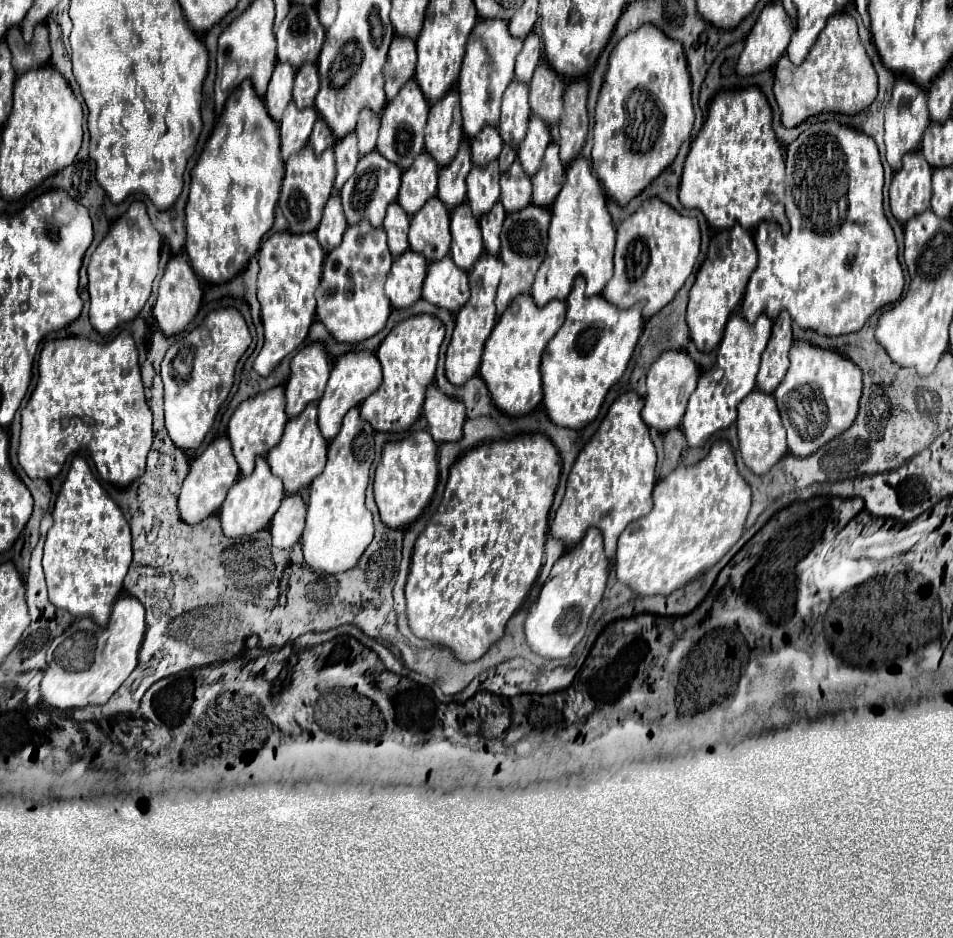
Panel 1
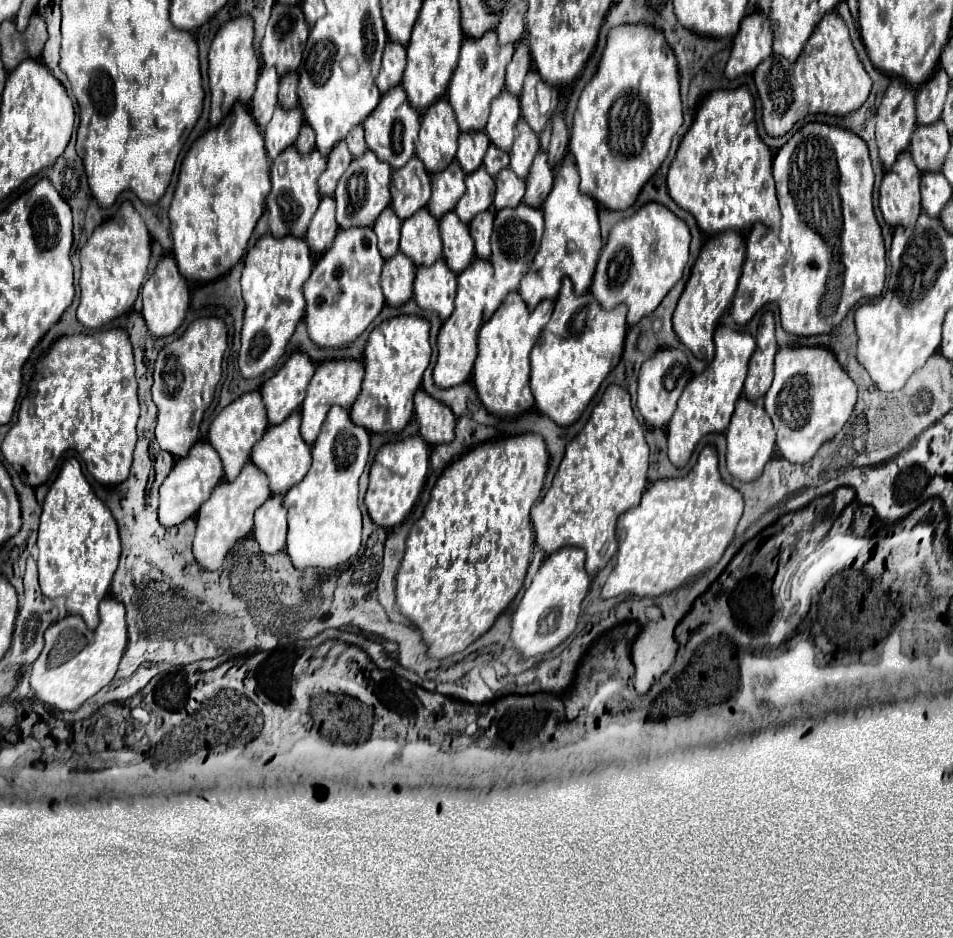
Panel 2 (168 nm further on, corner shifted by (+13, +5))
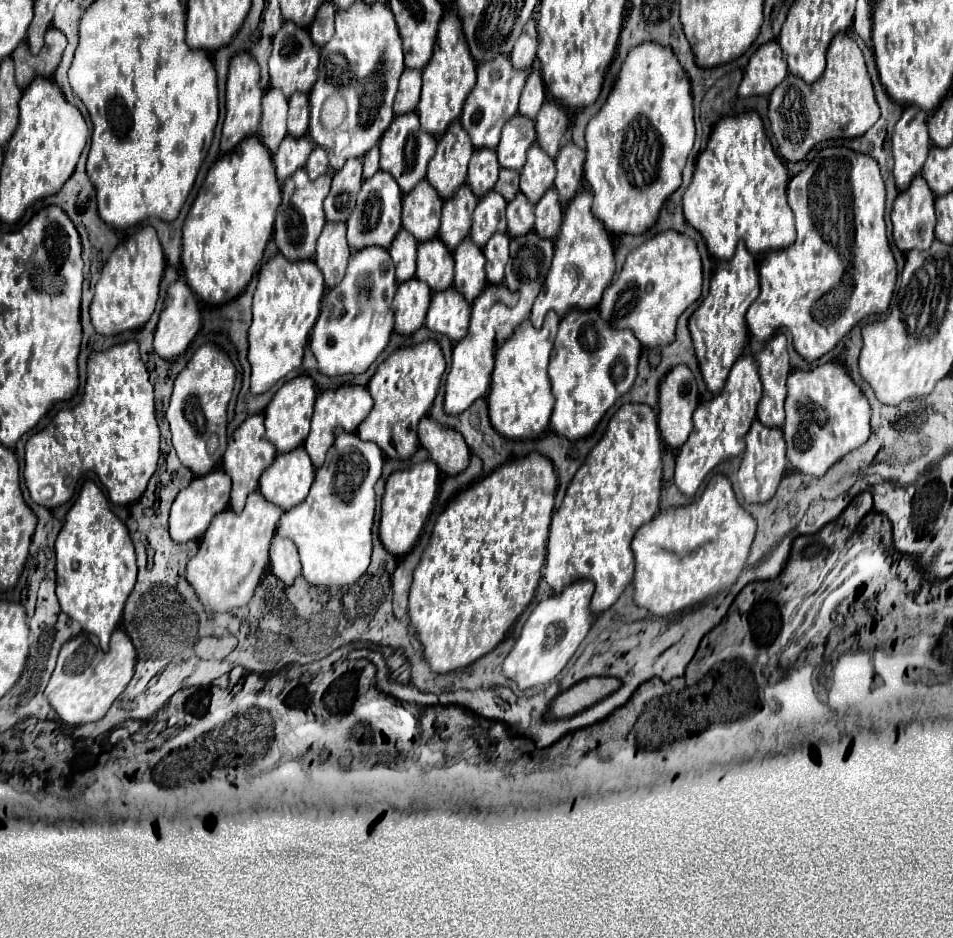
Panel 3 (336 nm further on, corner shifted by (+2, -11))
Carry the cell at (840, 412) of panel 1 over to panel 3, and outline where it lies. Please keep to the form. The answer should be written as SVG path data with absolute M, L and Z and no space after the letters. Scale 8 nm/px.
M827 362L809 372L793 370L787 380L783 424L787 458L791 466L809 476L823 476L837 460L867 442L869 418L869 400L841 364Z

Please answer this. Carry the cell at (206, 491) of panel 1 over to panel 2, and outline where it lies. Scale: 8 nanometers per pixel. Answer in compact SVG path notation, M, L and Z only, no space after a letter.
M196 442L186 458L176 460L174 468L170 470L170 474L160 486L160 506L158 506L160 524L170 528L196 516L200 504L208 500L210 492L222 480L222 476L224 476L224 470L222 470L222 460L218 452L208 442Z

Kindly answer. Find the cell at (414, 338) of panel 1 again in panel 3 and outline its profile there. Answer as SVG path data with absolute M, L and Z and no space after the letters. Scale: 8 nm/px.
M423 340L419 344L395 350L385 362L379 364L377 372L367 384L375 406L367 420L357 428L357 436L361 440L375 442L389 458L409 458L419 446L417 424L429 414L443 372L445 358L437 340Z

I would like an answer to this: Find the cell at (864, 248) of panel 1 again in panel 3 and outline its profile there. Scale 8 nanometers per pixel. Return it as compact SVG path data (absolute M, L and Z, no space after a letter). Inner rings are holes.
M845 146L823 148L805 170L791 178L787 186L789 206L795 214L797 238L793 246L769 250L761 262L761 294L747 310L747 328L751 336L759 342L765 342L775 328L789 328L793 336L795 350L807 360L813 362L835 348L835 344L865 316L881 314L889 308L895 282L897 282L897 264L887 240L885 228L885 186L879 174L879 164L861 152L855 152ZM847 168L849 170L849 204L847 204Z

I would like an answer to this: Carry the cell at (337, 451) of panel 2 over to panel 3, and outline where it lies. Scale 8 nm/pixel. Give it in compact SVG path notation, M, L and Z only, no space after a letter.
M335 430L333 446L327 452L325 464L315 472L315 482L307 500L297 504L297 508L287 510L281 520L277 534L289 538L299 548L299 558L303 572L301 576L313 586L345 586L359 580L365 574L371 552L373 552L373 516L375 516L375 482L381 476L383 468L383 452L373 442L363 442L357 434Z

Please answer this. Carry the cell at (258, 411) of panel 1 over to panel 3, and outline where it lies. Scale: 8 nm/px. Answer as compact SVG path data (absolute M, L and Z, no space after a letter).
M253 414L249 416L229 438L227 442L227 450L223 454L223 468L229 474L231 482L233 482L233 490L231 490L231 508L235 512L241 512L241 508L245 506L245 498L249 496L249 492L253 492L259 484L259 476L261 472L271 466L271 462L275 460L275 446L263 438L265 436L265 426L263 426L263 414Z

